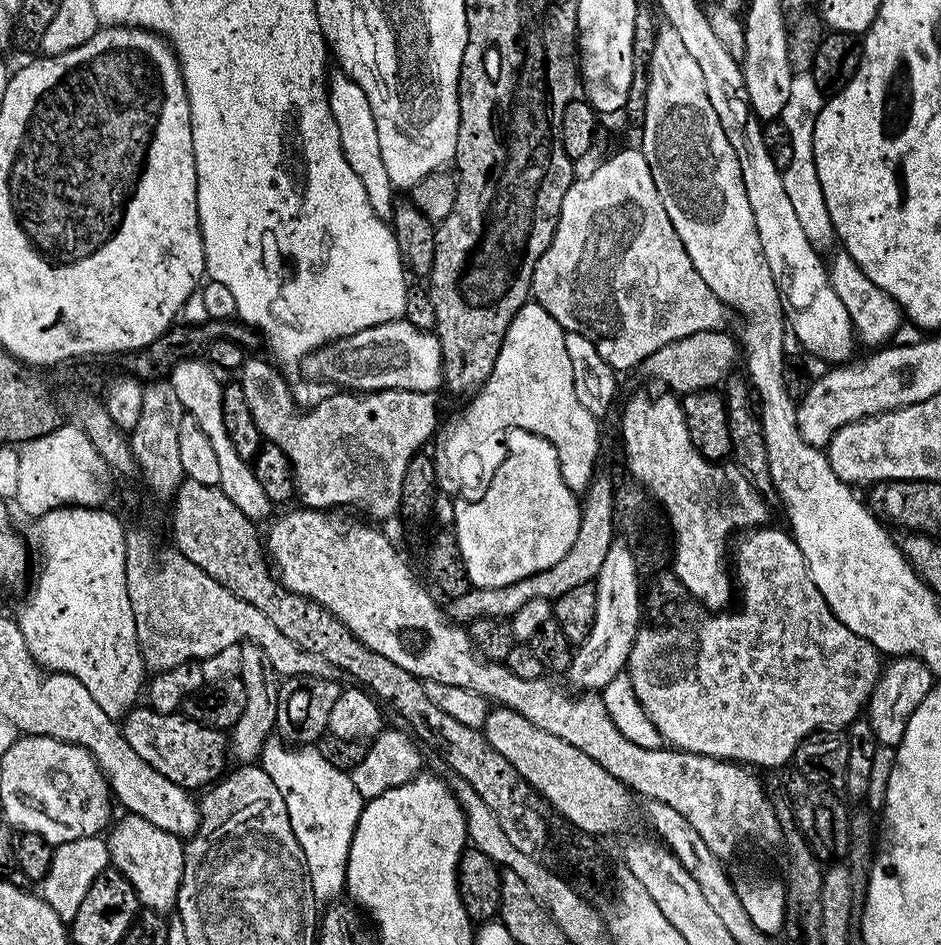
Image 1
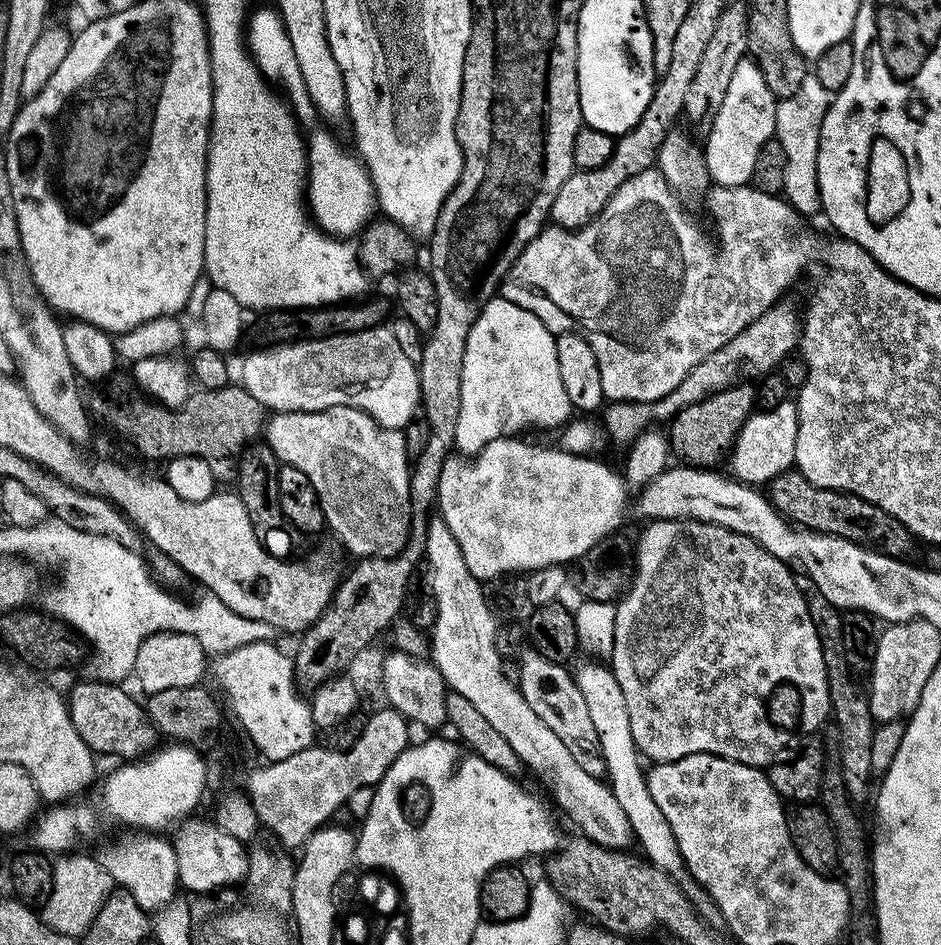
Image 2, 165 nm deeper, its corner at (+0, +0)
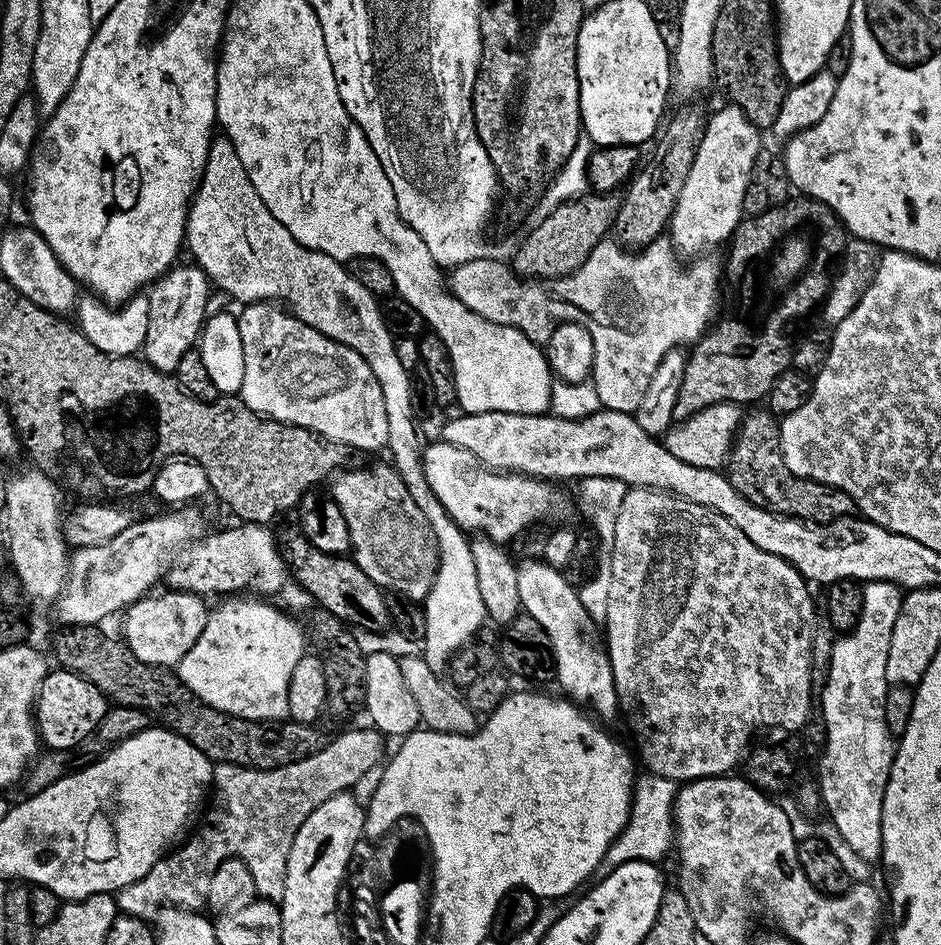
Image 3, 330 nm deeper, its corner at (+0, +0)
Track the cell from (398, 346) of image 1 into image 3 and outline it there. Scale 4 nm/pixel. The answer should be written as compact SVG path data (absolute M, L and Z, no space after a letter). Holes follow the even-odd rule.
M276 302L245 304L238 312L238 334L242 334L242 355L246 357L246 374L239 397L250 410L283 424L293 424L318 432L328 440L338 440L349 449L372 452L388 442L386 405L382 403L382 386L374 378L374 370L350 346L342 346L326 334L306 326Z

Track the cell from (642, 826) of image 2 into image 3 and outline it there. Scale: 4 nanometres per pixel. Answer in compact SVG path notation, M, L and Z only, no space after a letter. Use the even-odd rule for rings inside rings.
M543 559L519 561L517 567L518 593L521 609L536 619L546 630L556 661L555 679L565 688L575 703L591 710L601 721L609 722L618 716L618 701L614 674L607 651L596 645L592 637L594 622L586 614L580 601L580 593L559 568L552 568ZM593 708L593 709L592 709ZM596 712L597 713L596 713ZM600 716L601 717L600 717Z

